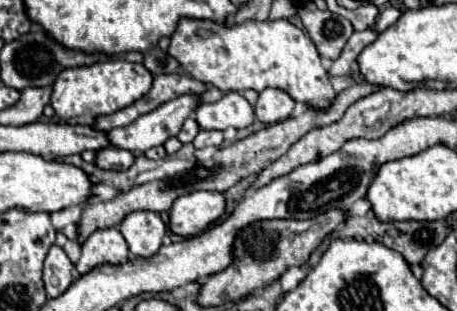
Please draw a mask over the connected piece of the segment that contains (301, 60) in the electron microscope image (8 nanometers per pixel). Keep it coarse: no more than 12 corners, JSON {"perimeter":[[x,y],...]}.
{"perimeter":[[181,19],[167,49],[221,91],[283,89],[313,111],[335,91],[291,21]]}

